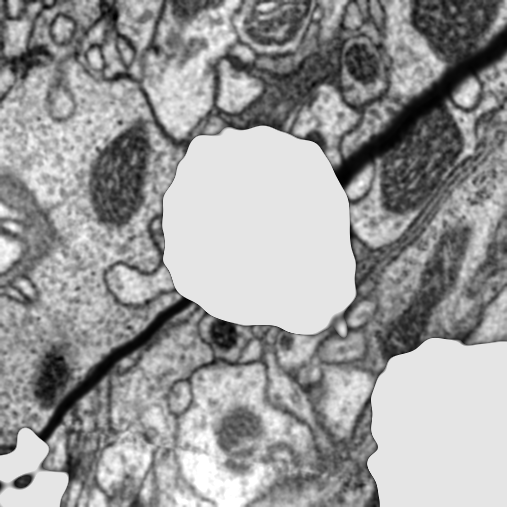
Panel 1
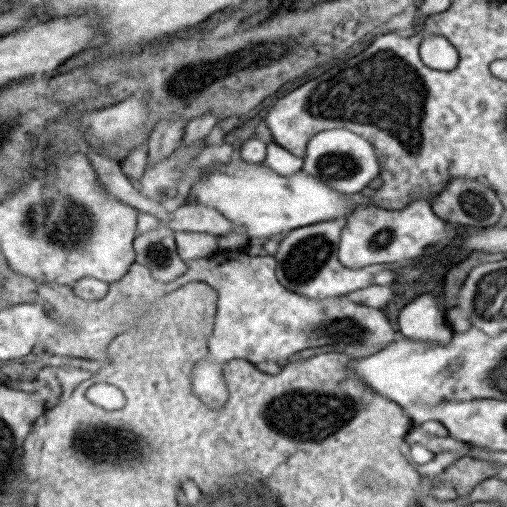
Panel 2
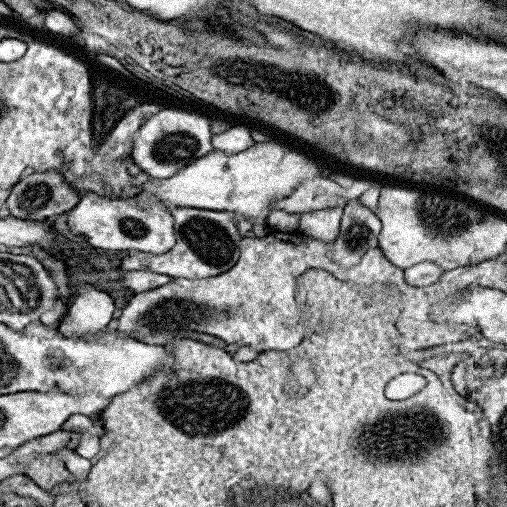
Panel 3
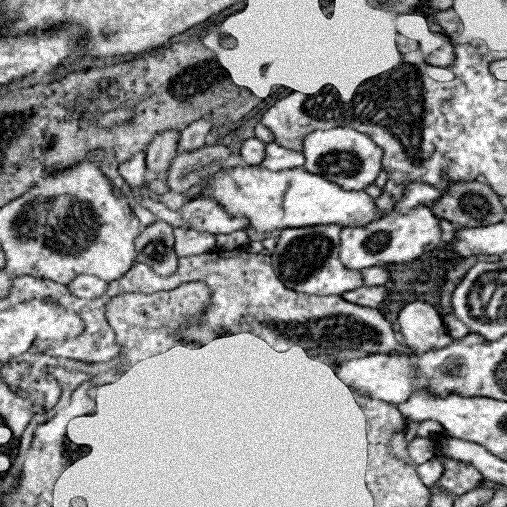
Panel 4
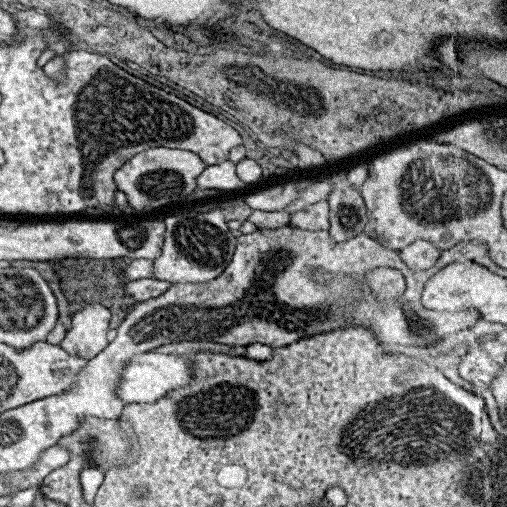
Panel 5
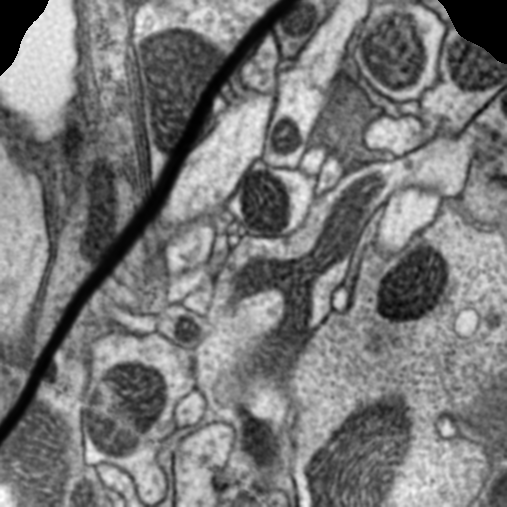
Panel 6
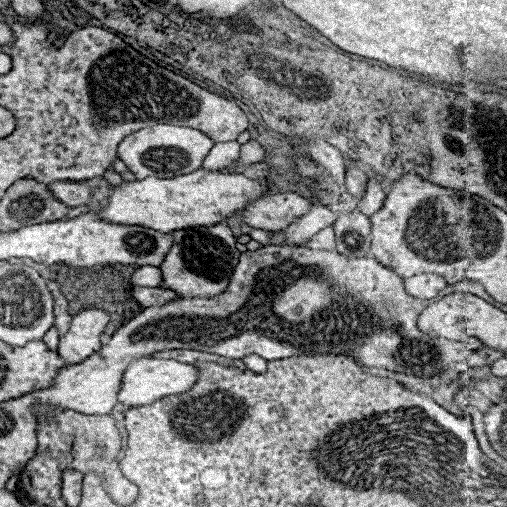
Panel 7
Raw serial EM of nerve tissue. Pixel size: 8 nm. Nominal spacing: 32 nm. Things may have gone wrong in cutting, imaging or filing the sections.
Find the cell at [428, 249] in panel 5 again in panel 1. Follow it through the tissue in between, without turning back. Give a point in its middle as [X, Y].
[179, 399]

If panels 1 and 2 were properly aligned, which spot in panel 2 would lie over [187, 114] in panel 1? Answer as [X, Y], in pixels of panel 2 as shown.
[389, 361]

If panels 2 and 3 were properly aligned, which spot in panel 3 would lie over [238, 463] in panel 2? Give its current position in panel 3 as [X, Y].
[271, 457]

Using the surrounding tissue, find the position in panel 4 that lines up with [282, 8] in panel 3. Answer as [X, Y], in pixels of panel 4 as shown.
[220, 0]

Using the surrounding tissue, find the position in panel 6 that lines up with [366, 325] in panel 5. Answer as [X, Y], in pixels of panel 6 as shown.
[274, 386]

